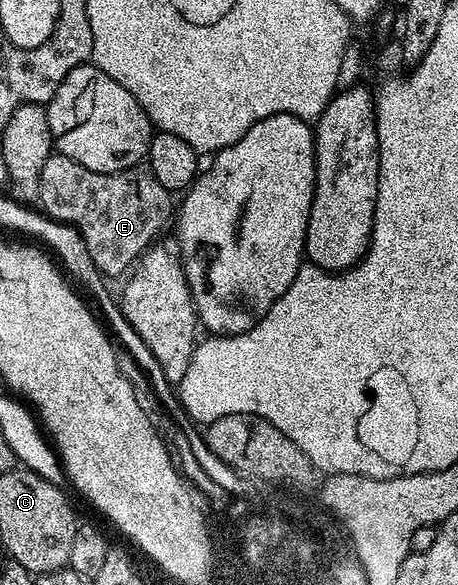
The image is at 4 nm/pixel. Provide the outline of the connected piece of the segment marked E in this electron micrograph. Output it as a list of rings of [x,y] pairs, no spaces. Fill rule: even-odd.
[[[52,152],[41,168],[37,201],[40,206],[43,204],[42,212],[52,220],[71,225],[79,231],[80,235],[84,237],[85,245],[88,247],[89,255],[93,257],[96,267],[105,278],[112,279],[112,277],[119,276],[122,278],[147,252],[152,242],[158,238],[155,236],[162,231],[163,224],[170,217],[172,220],[171,197],[173,197],[172,190],[161,187],[161,183],[157,183],[150,168],[136,167],[116,173],[89,171],[89,167],[81,167],[81,163],[60,153]]]

